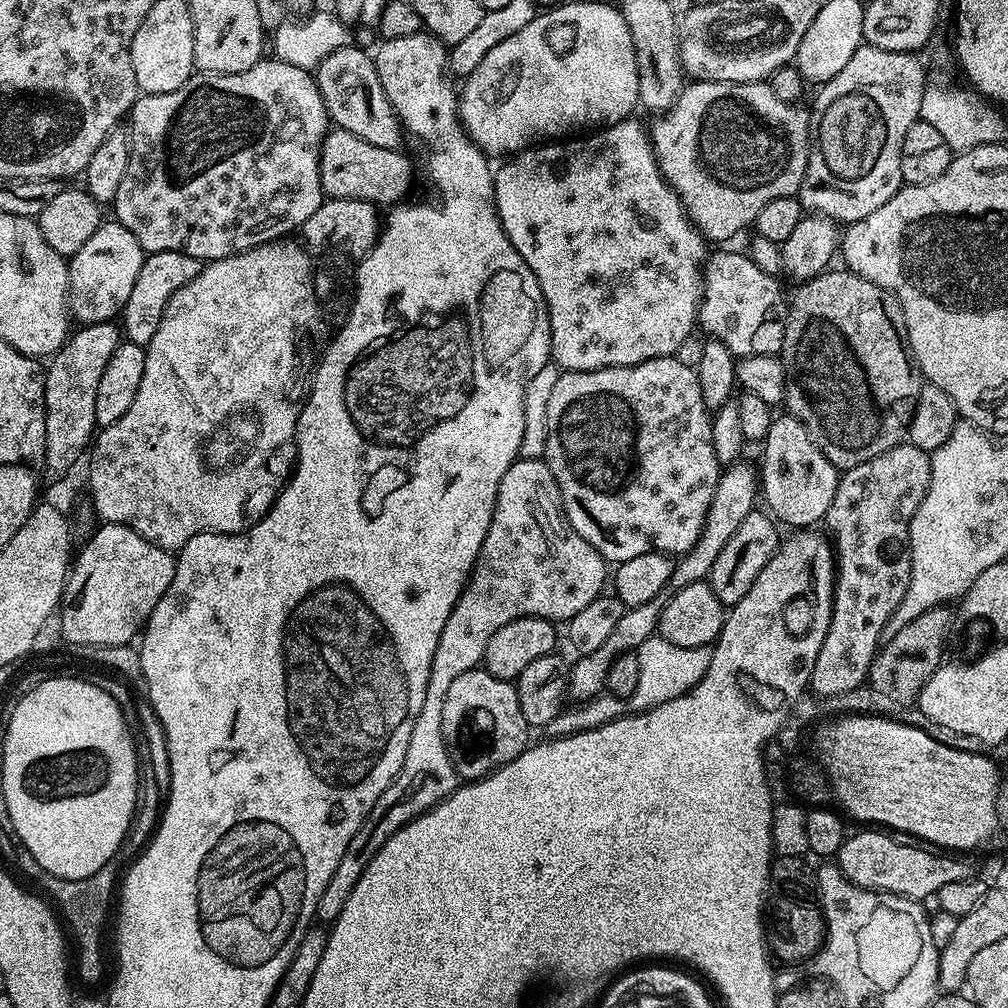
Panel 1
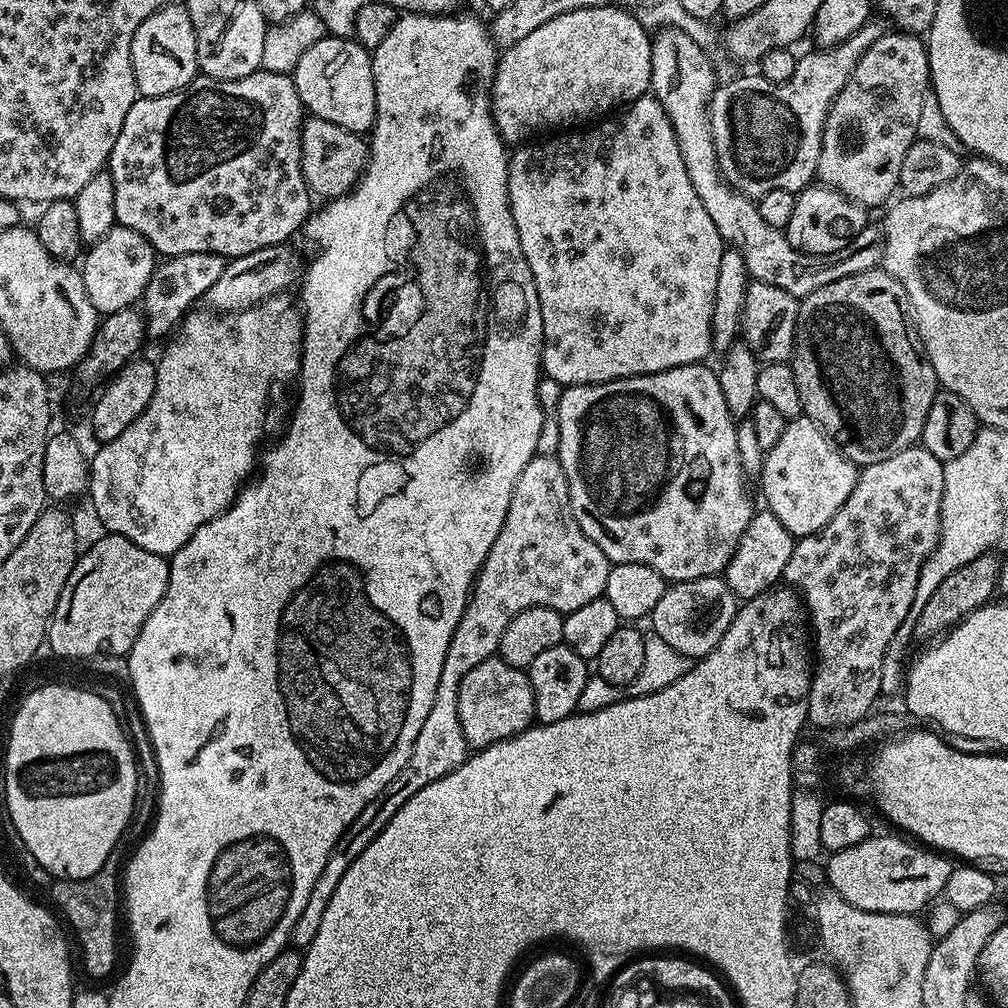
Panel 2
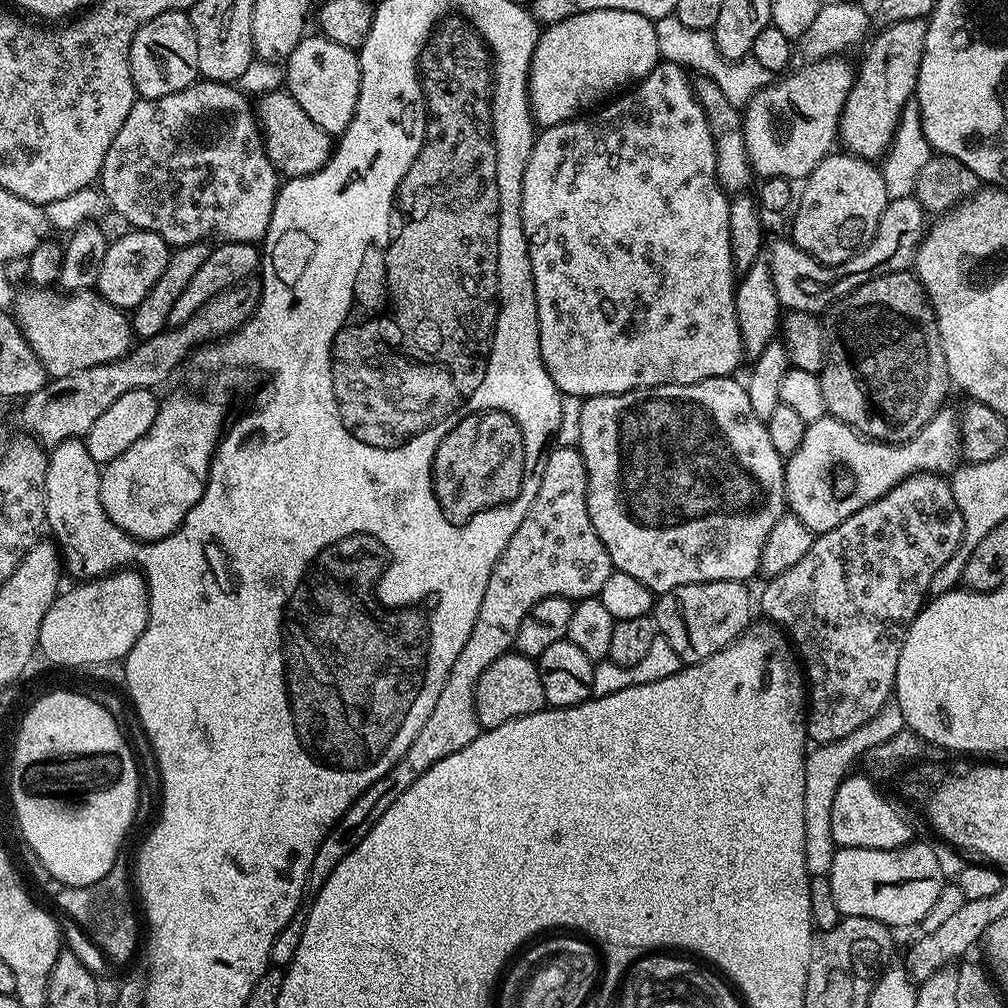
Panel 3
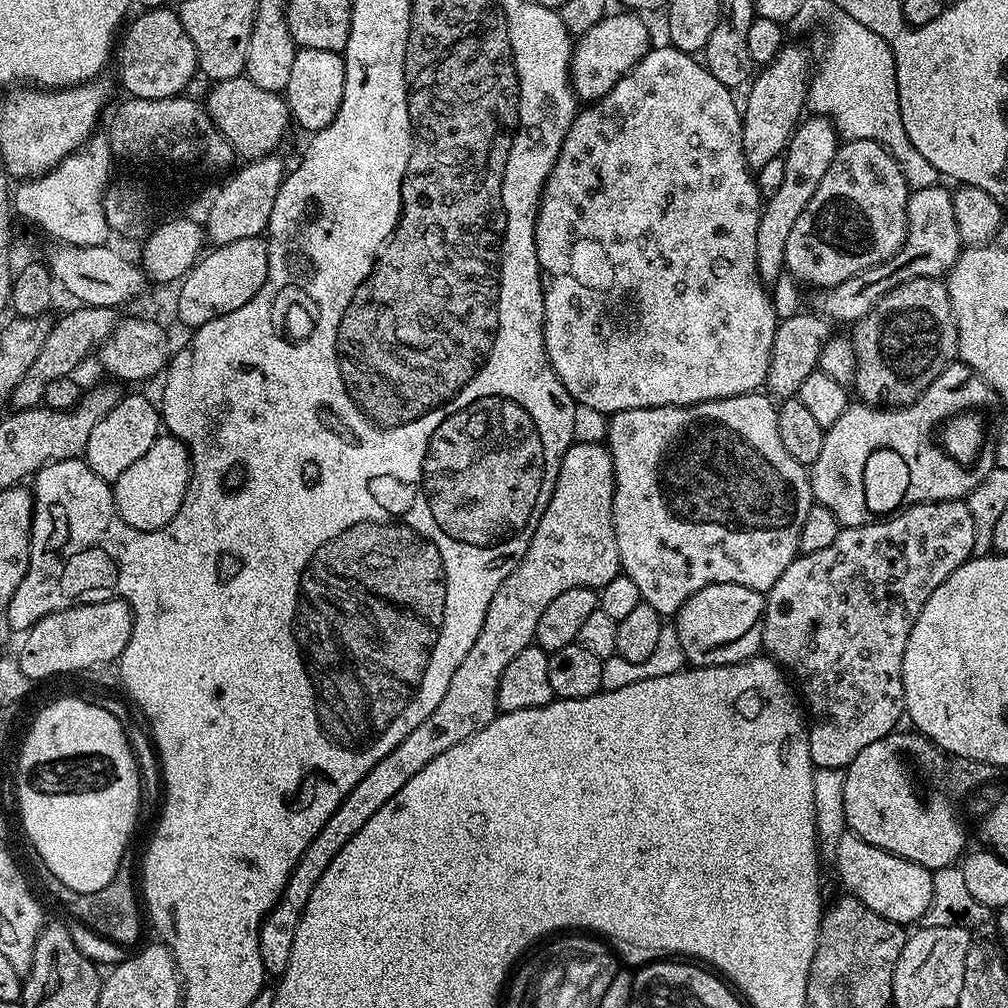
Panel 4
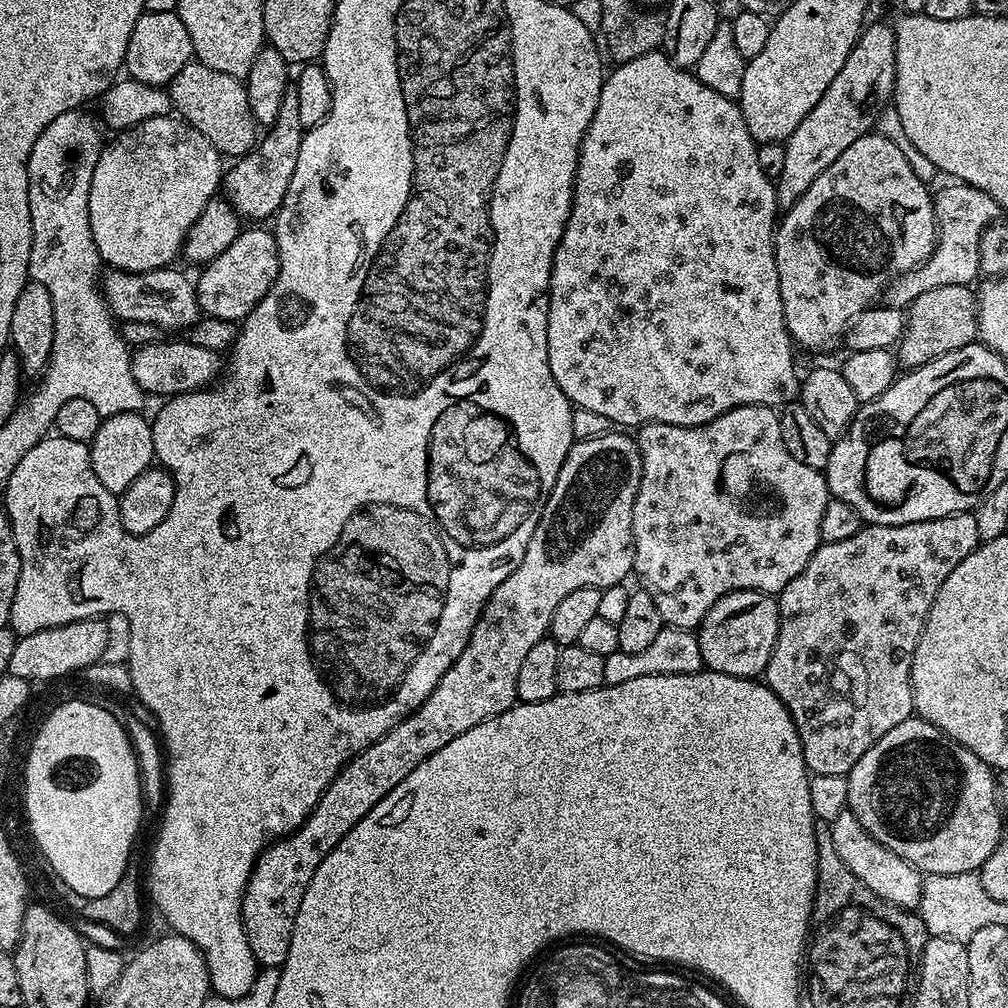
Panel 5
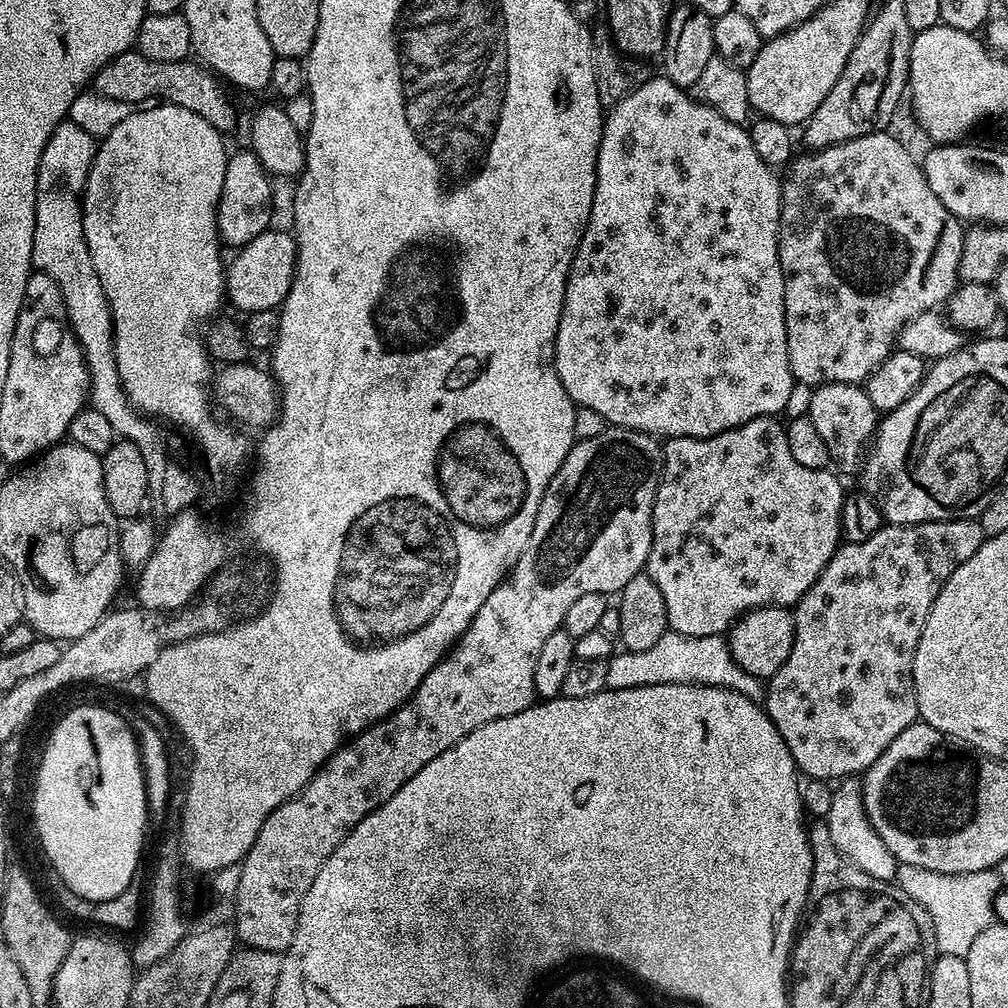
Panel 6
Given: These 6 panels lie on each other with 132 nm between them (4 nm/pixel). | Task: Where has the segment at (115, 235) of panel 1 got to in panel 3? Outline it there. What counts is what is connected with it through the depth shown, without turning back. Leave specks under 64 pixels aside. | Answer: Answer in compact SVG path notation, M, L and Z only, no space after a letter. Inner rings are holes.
M128 230L125 236L113 239L106 250L106 259L102 261L102 274L98 274L95 291L106 302L116 308L134 310L150 294L150 290L162 278L168 265L170 245L161 236L153 232Z

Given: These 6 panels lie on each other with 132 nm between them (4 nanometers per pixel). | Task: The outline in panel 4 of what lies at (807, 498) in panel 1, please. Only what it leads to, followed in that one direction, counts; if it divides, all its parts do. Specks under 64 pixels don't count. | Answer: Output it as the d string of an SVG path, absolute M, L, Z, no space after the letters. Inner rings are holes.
M959 362L949 364L934 382L930 382L927 390L921 394L920 399L915 404L905 404L899 408L889 408L887 406L873 406L863 402L853 403L830 426L824 434L822 448L818 453L818 458L810 466L810 481L812 484L812 498L815 503L822 505L830 514L834 514L836 521L843 527L853 528L863 524L873 524L878 518L887 517L889 514L895 514L901 508L910 504L929 504L939 500L964 500L981 482L992 473L996 467L996 438L994 435L994 420L992 424L992 415L996 412L998 397L996 391L986 383L970 366Z

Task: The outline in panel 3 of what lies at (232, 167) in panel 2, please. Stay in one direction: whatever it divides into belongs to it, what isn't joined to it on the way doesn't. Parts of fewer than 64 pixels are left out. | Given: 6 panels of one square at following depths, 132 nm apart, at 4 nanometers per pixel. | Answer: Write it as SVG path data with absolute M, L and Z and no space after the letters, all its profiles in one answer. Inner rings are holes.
M201 79L189 86L186 90L178 90L174 94L166 94L161 100L137 99L136 104L126 114L126 122L122 122L122 130L118 130L114 142L110 142L110 150L106 150L104 165L100 171L98 181L99 191L104 193L107 207L112 208L124 220L129 220L133 229L141 232L153 232L158 234L173 249L185 248L191 244L203 244L211 241L211 236L220 242L233 244L256 244L263 241L270 226L270 214L274 210L276 193L280 191L281 177L276 167L270 162L270 158L264 152L264 138L262 129L250 107L250 100L245 93L232 84L220 84L217 80Z

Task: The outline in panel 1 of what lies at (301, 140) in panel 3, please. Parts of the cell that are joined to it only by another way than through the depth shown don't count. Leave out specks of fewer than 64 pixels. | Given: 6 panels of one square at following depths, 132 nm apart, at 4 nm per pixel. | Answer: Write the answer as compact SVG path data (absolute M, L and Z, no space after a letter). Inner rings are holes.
M333 127L320 147L320 181L325 197L369 200L377 206L401 203L412 188L412 164L402 153L394 148L374 146L346 130Z

